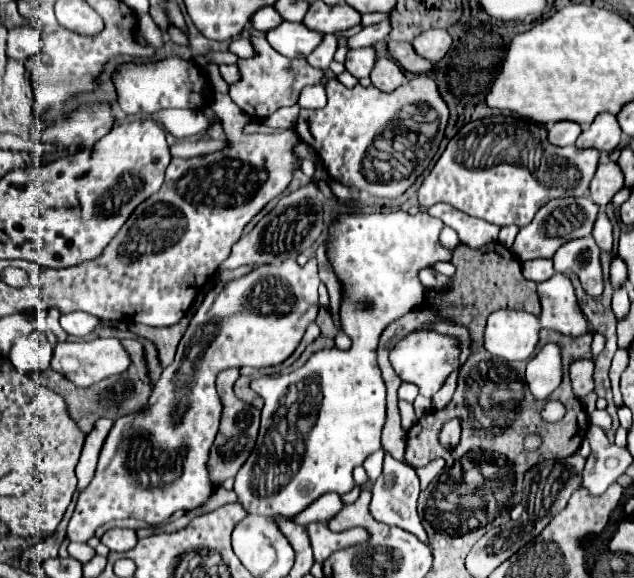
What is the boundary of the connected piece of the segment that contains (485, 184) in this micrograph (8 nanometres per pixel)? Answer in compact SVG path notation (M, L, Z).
M514 116L482 118L466 124L448 142L418 188L418 202L422 208L446 202L468 216L482 218L496 226L526 226L538 208L554 198L588 196L598 156L598 150L574 150L572 154L564 154L550 146L546 132L530 124L530 120Z

